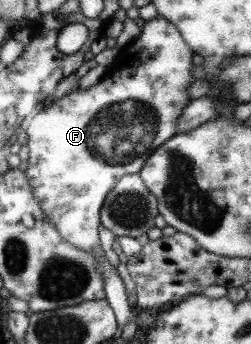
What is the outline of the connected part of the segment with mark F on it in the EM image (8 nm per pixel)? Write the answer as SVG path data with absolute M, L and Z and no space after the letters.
M162 16L147 19L143 22L143 26L139 30L139 34L129 44L120 48L115 60L107 67L106 74L104 74L103 78L96 83L96 85L83 90L78 89L71 91L69 94L64 95L63 98L55 99L49 107L46 107L46 109L42 108L40 113L36 112L36 115L32 117L32 121L30 121L30 125L28 125L28 129L26 129L25 132L28 133L27 146L29 152L27 166L23 172L26 174L27 180L29 181L33 198L37 201L37 204L40 206L40 209L43 211L46 219L57 228L60 237L64 241L72 244L78 250L90 252L95 257L96 270L100 270L102 281L104 281L104 300L112 309L117 326L121 328L126 322L129 322L129 320L133 318L132 311L134 309L129 307L124 284L122 283L118 273L116 273L115 269L110 266L108 260L104 257L104 253L100 247L100 242L98 241L100 208L102 207L106 194L114 187L114 185L116 185L116 182L124 173L137 174L138 171L140 171L140 168L144 165L145 159L148 159L148 156L152 155L152 152L161 143L164 143L167 139L170 139L177 133L177 119L180 117L184 107L186 107L187 103L191 100L186 88L194 82L194 77L192 77L192 55L193 51L184 43L180 32L167 19L164 19Z

